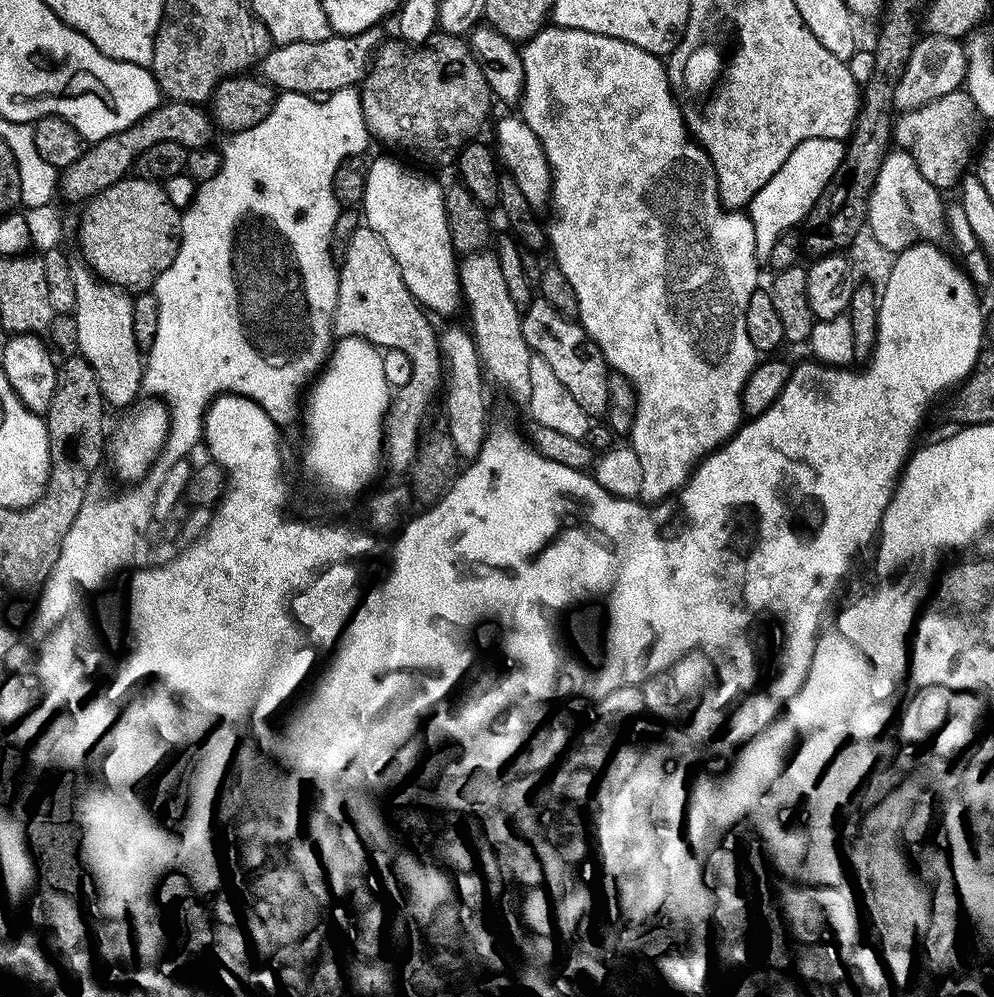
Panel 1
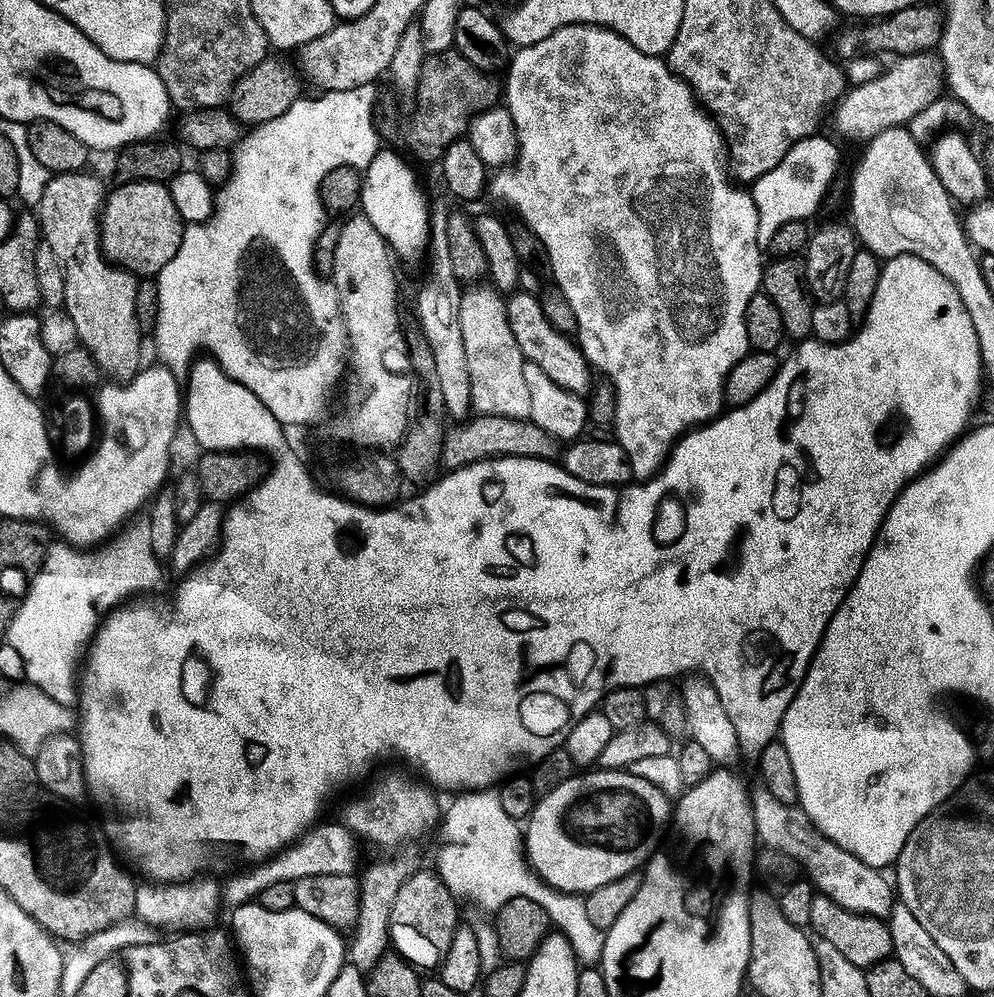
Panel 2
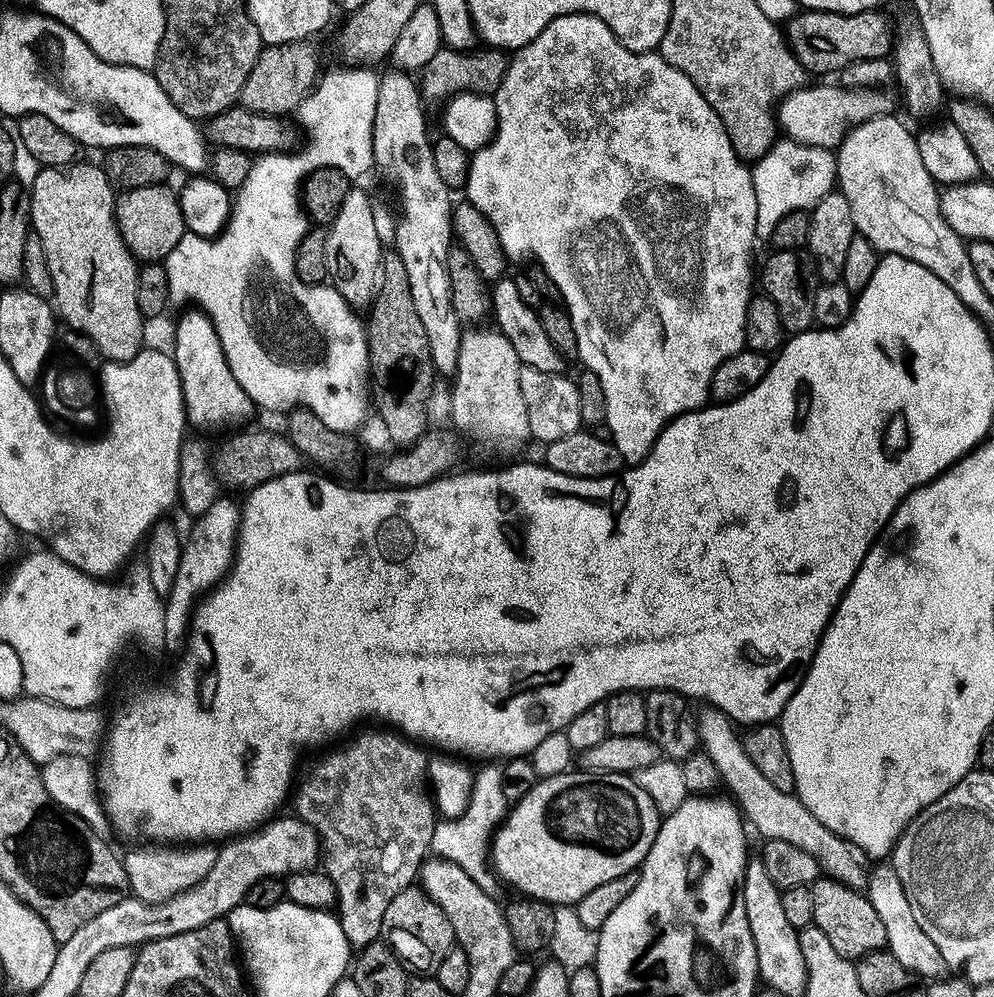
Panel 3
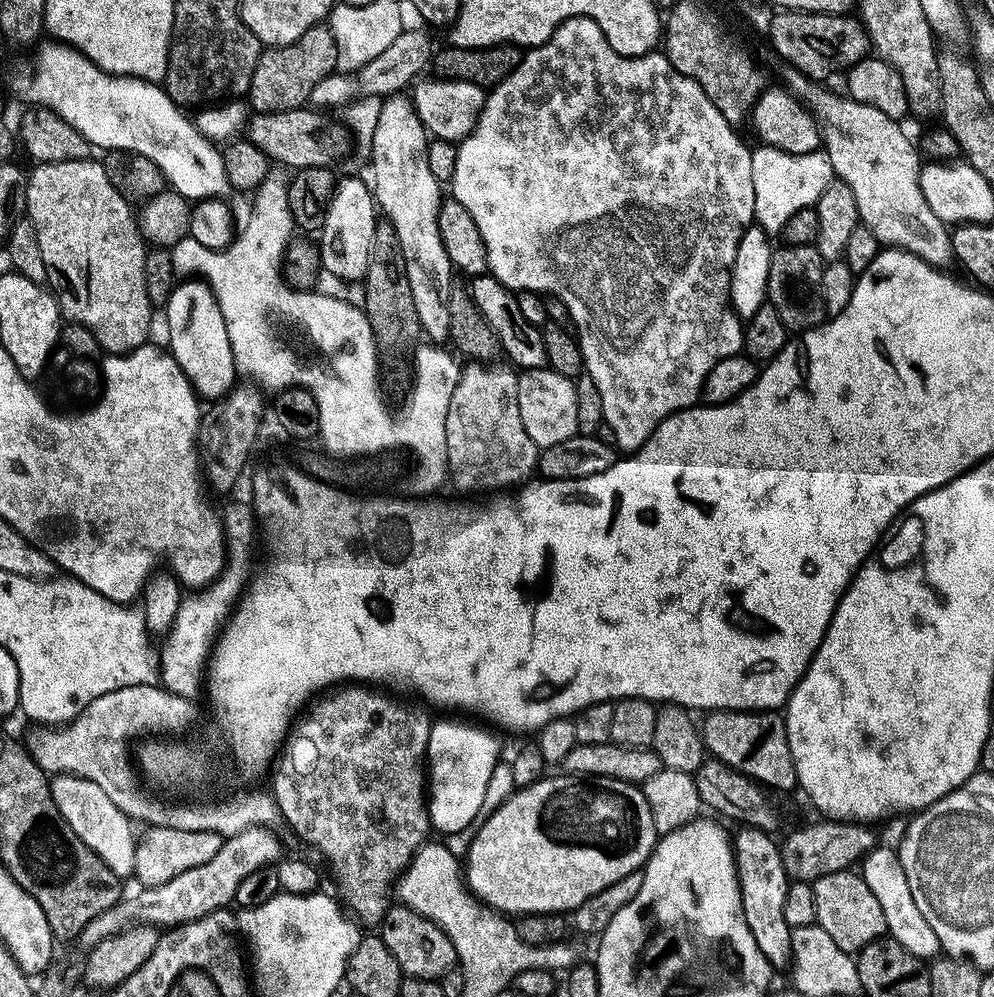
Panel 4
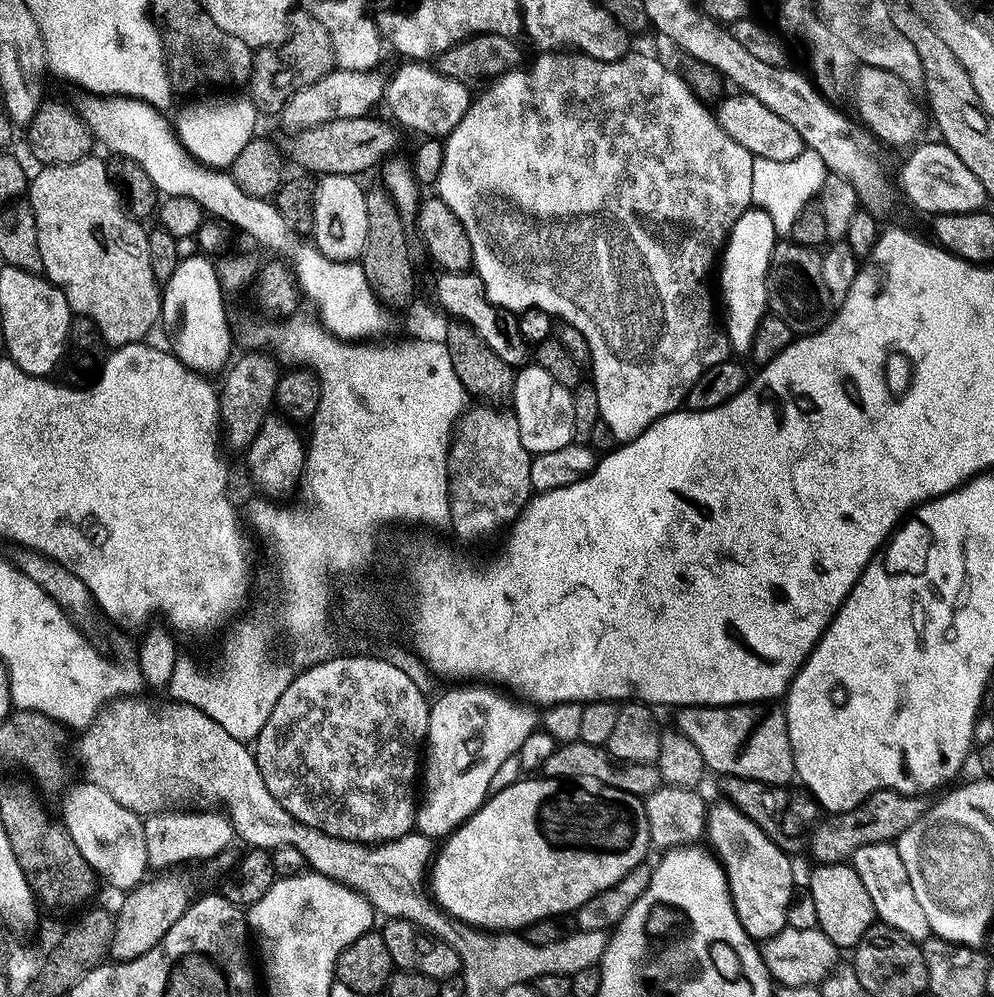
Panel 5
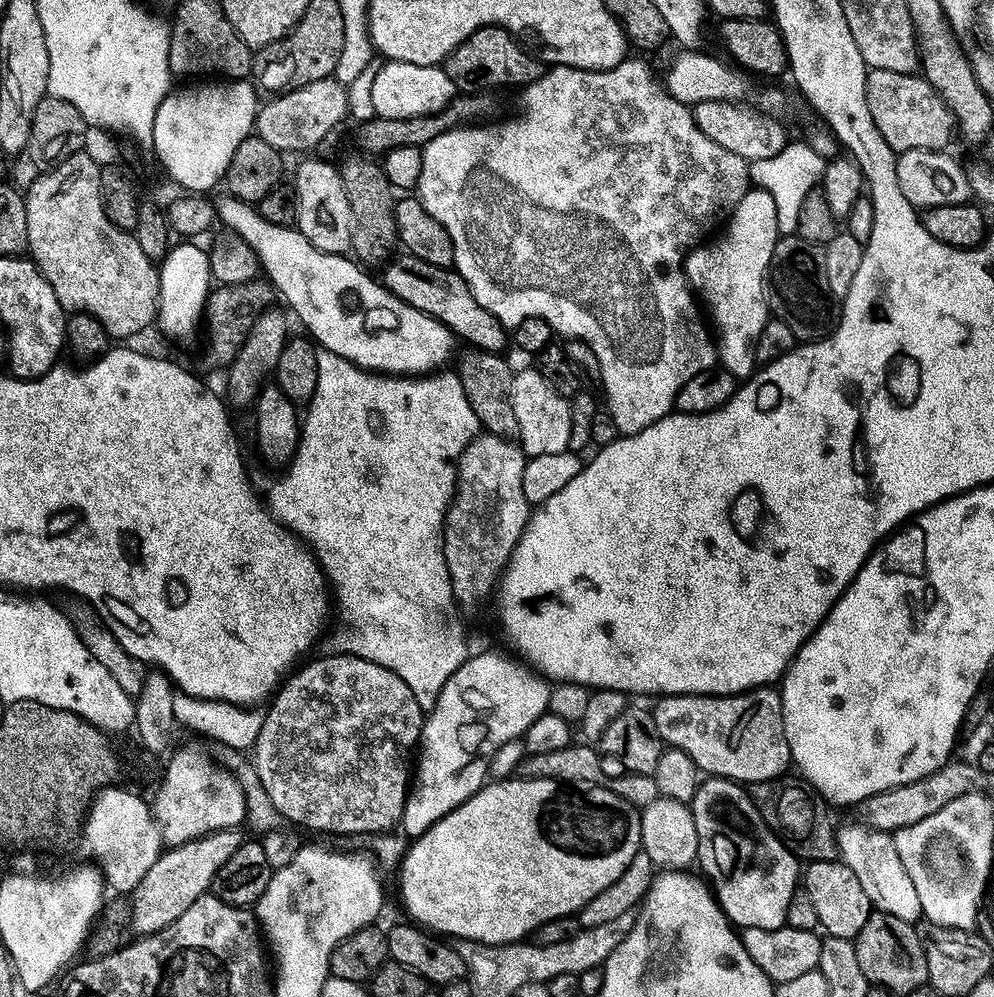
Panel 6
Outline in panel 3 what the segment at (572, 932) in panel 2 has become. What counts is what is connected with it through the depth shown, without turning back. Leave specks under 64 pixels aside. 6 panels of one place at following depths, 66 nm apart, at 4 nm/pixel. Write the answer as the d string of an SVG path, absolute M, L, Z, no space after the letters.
M488 762L477 769L473 779L471 798L466 810L460 816L442 818L436 823L431 839L431 853L438 858L448 860L470 874L474 882L485 890L492 890L498 884L497 877L490 867L490 849L492 837L507 816L510 806L504 796L503 767L496 762Z

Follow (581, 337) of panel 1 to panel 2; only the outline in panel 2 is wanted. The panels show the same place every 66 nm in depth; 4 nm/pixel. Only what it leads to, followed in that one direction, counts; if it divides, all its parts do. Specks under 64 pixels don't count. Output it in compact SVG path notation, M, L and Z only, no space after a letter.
M517 290L507 297L506 303L510 330L514 330L518 350L522 350L525 361L534 366L542 366L542 371L567 392L587 397L593 389L594 369L584 356L579 343L569 333L559 332L554 330L554 326L550 326L550 322L542 314L539 295Z

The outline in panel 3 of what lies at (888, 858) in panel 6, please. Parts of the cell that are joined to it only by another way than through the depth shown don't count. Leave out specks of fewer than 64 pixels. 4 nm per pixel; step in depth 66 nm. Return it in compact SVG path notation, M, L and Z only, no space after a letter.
M880 862L877 864L880 865L877 868L873 867L869 873L866 895L874 906L874 910L877 911L878 918L881 918L882 923L885 924L887 951L894 954L898 962L915 973L917 977L926 980L945 977L949 969L948 963L939 953L938 946L927 937L922 926L919 926L897 872L892 869L891 863Z

